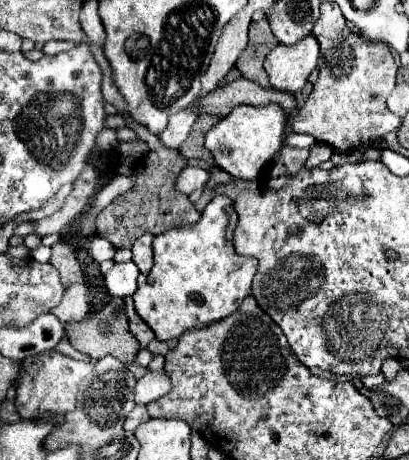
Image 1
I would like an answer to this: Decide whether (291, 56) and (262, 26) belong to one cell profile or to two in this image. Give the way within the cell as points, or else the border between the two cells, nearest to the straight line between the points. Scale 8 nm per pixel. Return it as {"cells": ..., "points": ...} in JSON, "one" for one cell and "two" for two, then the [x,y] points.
{"cells":"two","points":[[271,88],[270,80],[263,64],[268,53],[279,44]]}

